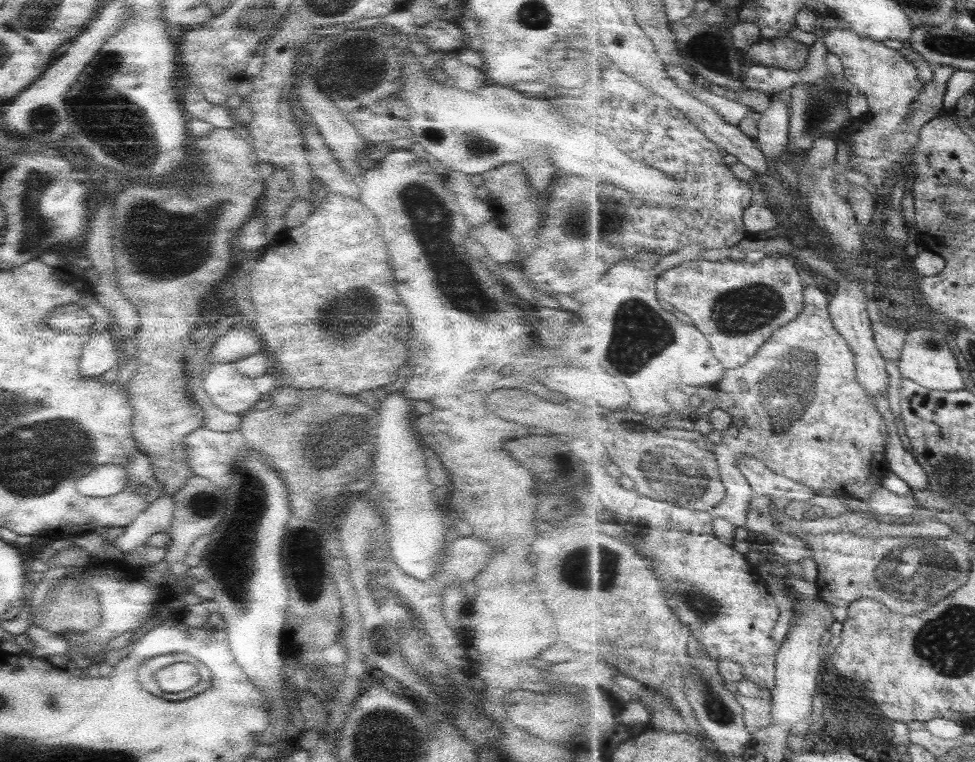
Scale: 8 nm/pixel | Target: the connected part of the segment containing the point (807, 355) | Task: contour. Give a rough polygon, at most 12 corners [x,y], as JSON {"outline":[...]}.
{"outline":[[813,277],[798,319],[696,395],[747,527],[739,461],[871,499],[891,426]]}

